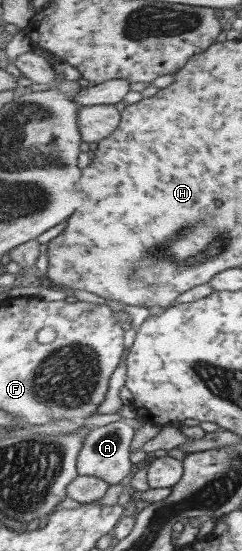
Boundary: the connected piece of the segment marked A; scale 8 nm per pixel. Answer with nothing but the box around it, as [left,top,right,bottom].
[80,419,137,485]

